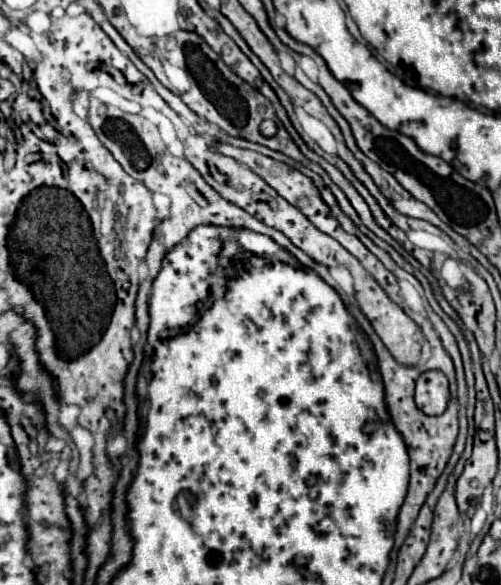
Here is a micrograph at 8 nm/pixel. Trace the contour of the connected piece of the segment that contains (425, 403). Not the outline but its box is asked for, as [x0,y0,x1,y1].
[415,371,449,415]

